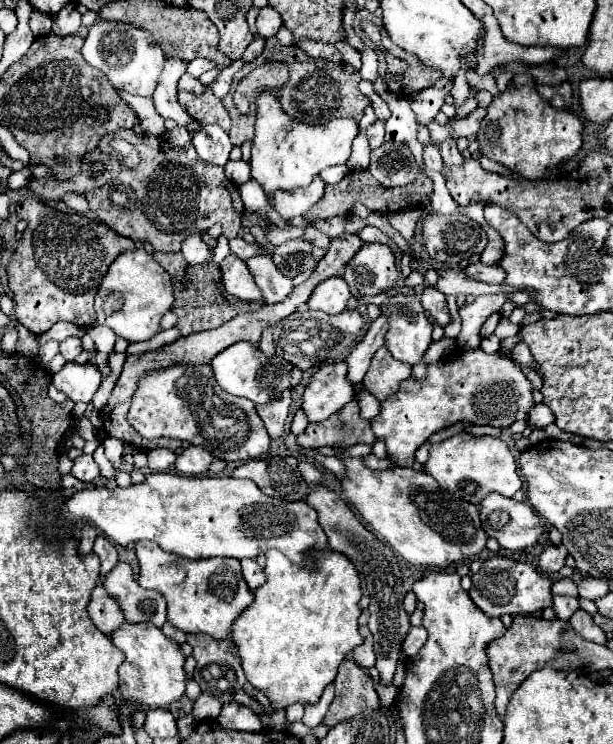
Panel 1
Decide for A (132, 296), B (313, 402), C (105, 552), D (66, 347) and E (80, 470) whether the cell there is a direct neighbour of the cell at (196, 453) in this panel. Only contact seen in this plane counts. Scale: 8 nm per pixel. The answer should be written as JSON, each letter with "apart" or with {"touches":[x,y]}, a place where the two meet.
{"A":"apart","B":"apart","C":"apart","D":"apart","E":"apart"}

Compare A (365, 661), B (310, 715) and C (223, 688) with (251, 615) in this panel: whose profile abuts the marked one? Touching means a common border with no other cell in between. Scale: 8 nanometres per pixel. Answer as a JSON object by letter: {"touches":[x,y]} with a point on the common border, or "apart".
{"A":{"touches":[360,643]},"B":{"touches":[320,695]},"C":{"touches":[240,659]}}

